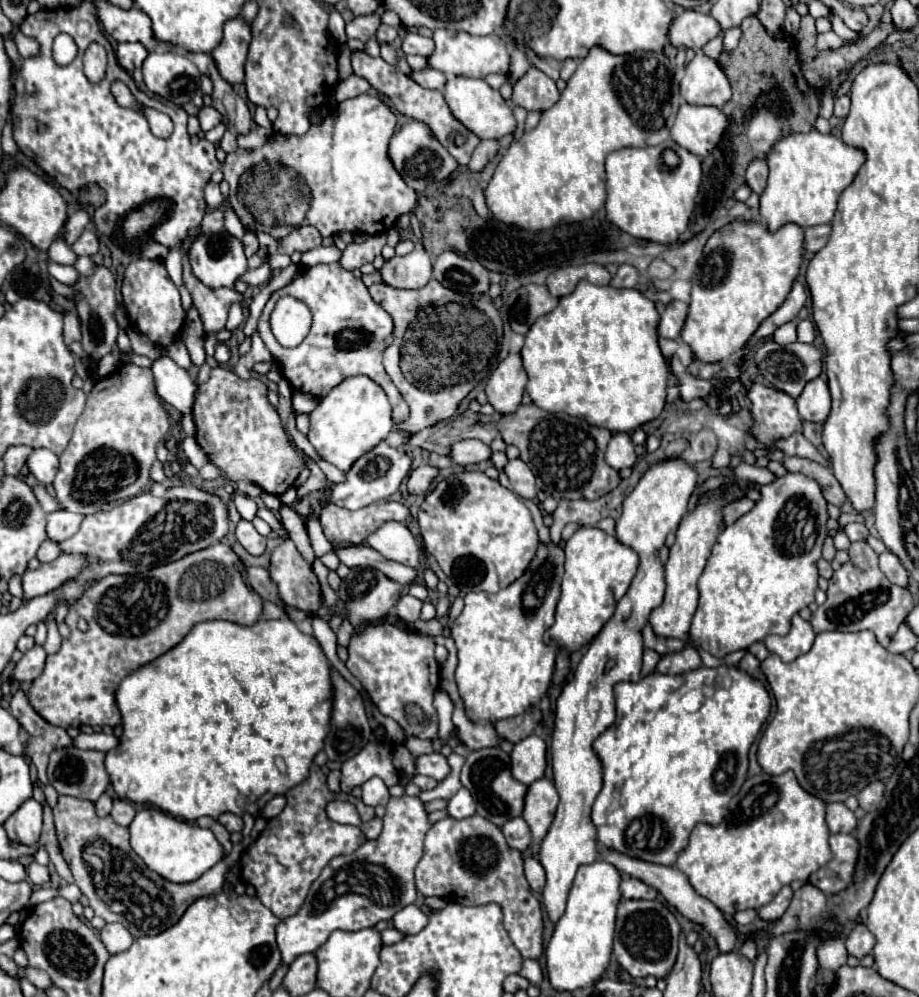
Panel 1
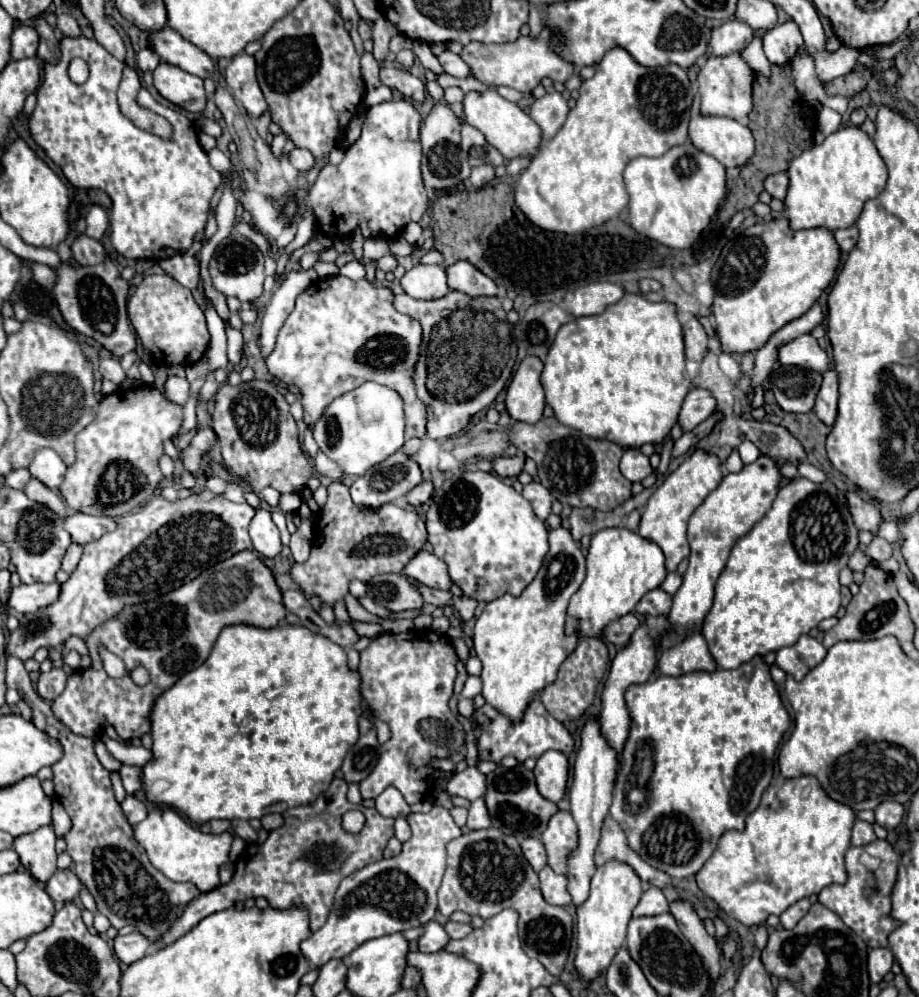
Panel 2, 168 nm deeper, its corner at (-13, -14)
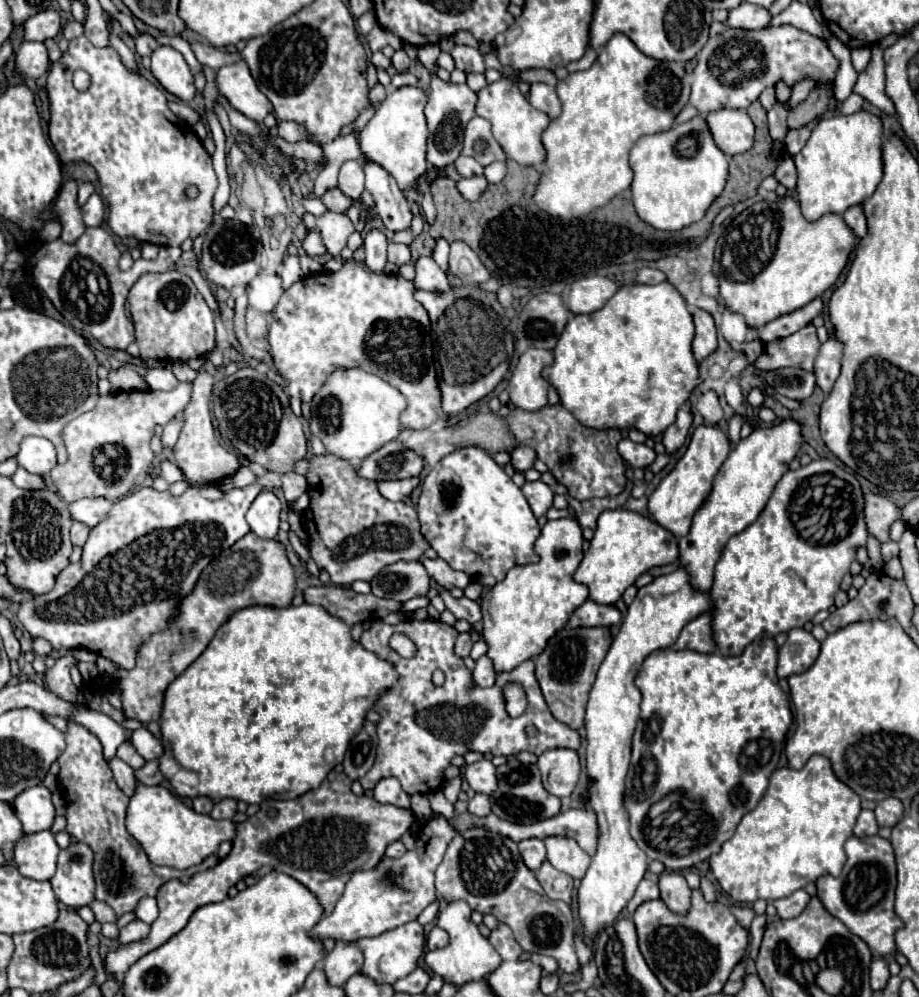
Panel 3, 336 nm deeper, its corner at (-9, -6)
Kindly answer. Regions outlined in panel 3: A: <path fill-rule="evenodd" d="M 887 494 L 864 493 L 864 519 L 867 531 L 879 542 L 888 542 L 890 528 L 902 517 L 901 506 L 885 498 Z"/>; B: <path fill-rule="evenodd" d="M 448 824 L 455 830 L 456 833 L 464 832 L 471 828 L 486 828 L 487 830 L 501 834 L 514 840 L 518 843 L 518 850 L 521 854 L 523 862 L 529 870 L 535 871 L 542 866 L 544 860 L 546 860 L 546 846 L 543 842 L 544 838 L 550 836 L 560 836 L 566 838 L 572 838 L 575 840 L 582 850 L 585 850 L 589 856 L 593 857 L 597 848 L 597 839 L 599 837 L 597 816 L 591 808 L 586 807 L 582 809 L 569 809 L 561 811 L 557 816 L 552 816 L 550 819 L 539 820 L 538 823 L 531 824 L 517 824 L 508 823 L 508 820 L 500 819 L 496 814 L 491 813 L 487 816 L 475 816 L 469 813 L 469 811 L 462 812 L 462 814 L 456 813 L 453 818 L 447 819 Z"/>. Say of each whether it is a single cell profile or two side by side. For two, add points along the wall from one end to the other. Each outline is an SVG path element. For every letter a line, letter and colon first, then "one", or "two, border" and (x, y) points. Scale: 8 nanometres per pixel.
A: one
B: two, border (542, 840), (538, 837), (528, 837), (517, 842)

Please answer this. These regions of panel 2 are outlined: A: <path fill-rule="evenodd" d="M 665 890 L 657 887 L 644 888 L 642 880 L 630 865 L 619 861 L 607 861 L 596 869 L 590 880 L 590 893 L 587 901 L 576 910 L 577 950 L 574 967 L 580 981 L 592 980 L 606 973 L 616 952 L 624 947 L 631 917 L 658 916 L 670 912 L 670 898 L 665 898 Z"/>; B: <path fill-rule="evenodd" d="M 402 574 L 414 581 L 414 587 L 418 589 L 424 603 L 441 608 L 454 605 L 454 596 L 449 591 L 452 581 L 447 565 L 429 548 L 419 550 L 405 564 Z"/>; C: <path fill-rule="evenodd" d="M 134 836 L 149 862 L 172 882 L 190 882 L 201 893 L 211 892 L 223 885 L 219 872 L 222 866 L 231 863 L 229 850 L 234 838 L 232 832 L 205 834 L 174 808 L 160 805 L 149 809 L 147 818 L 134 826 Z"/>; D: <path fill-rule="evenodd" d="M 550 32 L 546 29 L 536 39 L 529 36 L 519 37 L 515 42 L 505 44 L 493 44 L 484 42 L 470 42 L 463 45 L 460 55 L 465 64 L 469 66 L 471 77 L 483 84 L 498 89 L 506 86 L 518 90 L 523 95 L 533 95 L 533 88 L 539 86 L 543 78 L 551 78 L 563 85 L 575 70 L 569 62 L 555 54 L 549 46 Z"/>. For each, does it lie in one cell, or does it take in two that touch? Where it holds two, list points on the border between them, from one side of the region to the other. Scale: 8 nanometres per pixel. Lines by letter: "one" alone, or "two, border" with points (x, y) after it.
A: two, border (645, 888), (631, 912), (632, 916)
B: two, border (414, 583), (419, 582), (448, 591)
C: one
D: one

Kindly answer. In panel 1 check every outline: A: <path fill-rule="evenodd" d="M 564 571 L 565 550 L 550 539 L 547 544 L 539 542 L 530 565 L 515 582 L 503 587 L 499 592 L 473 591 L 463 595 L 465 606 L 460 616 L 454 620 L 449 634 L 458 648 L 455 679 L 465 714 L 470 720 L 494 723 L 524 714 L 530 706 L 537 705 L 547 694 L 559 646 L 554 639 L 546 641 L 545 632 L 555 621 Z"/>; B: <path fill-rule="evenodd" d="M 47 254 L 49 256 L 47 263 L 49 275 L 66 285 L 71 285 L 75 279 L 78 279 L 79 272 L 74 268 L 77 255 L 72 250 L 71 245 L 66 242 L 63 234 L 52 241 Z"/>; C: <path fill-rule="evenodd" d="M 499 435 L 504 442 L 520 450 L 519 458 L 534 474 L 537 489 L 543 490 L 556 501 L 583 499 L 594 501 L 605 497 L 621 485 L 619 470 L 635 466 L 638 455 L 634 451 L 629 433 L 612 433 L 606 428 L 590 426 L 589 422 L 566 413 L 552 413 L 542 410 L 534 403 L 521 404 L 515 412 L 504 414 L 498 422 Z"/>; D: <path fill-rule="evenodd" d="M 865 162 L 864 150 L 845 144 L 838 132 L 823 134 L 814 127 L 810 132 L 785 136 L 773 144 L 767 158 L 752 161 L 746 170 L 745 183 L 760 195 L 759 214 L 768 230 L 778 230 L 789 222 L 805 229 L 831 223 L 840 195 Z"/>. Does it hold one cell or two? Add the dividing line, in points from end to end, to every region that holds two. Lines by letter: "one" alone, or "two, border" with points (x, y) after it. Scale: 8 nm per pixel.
A: one
B: two, border (49, 259), (58, 263), (73, 265)
C: two, border (613, 433), (606, 444), (604, 458), (617, 471)
D: two, border (765, 158), (768, 166), (768, 175), (760, 195)

